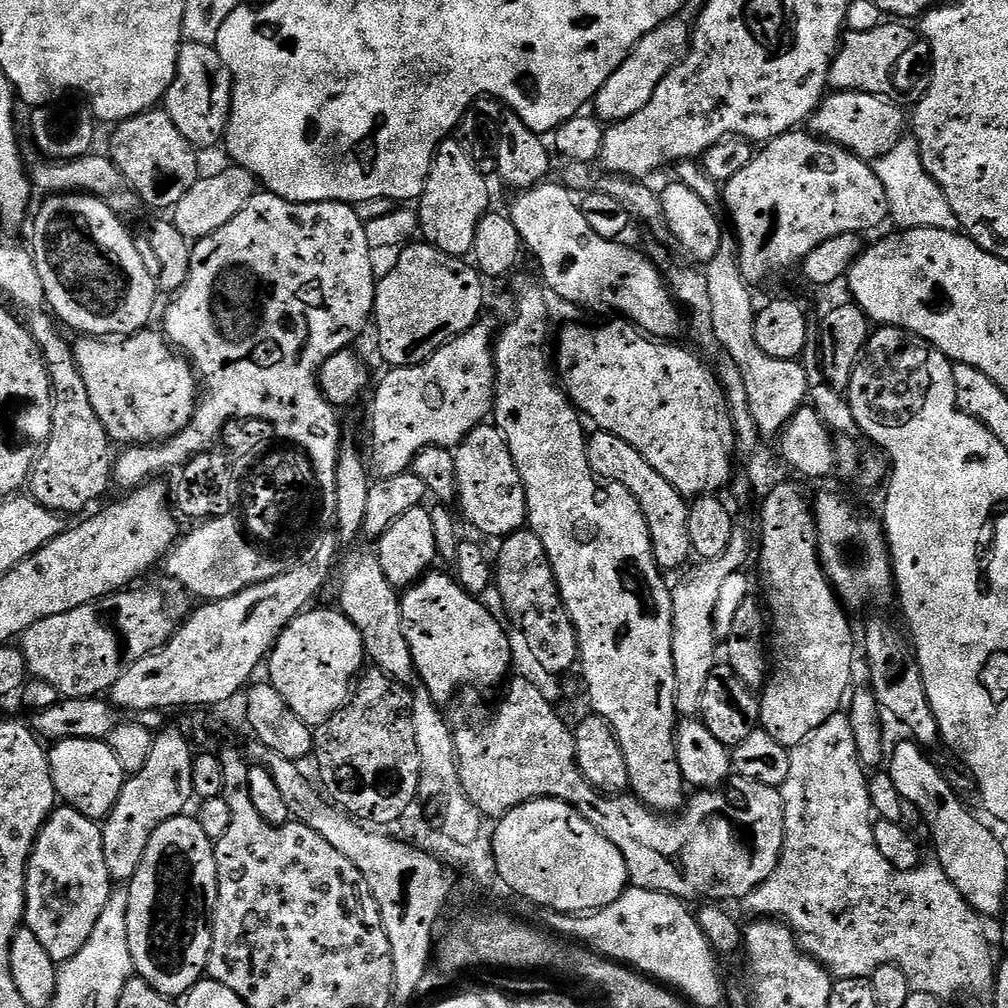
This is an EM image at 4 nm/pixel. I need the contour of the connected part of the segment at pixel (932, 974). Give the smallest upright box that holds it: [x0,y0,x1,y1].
[742,711,998,1002]

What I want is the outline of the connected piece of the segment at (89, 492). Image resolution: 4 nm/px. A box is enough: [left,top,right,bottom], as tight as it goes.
[26,311,114,512]

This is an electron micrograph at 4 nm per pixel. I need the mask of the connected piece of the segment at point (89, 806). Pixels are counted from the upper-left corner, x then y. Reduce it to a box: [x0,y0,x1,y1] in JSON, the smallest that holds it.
[48,738,126,822]

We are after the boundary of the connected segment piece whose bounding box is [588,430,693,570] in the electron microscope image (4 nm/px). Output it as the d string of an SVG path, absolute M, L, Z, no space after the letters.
M596 430L593 433L588 436L590 466L601 481L618 482L636 496L638 506L642 506L642 514L650 526L652 545L661 569L683 569L689 563L688 556L693 555L688 525L689 501L681 496L677 488L670 486L670 482L666 482L666 478L662 478L662 474L658 474L658 470L654 470L654 466L650 466L650 462L646 462L646 458L642 458L634 446L630 446L630 442L622 442L622 438L609 432Z

